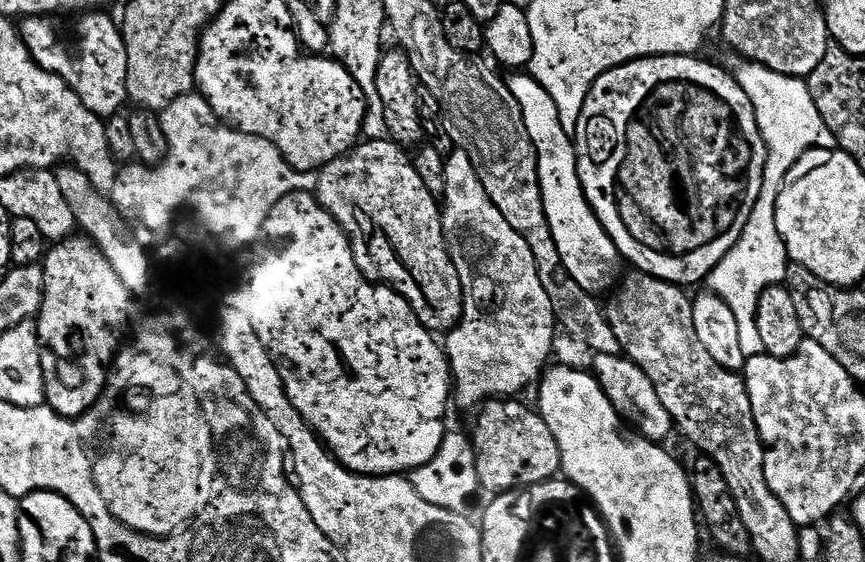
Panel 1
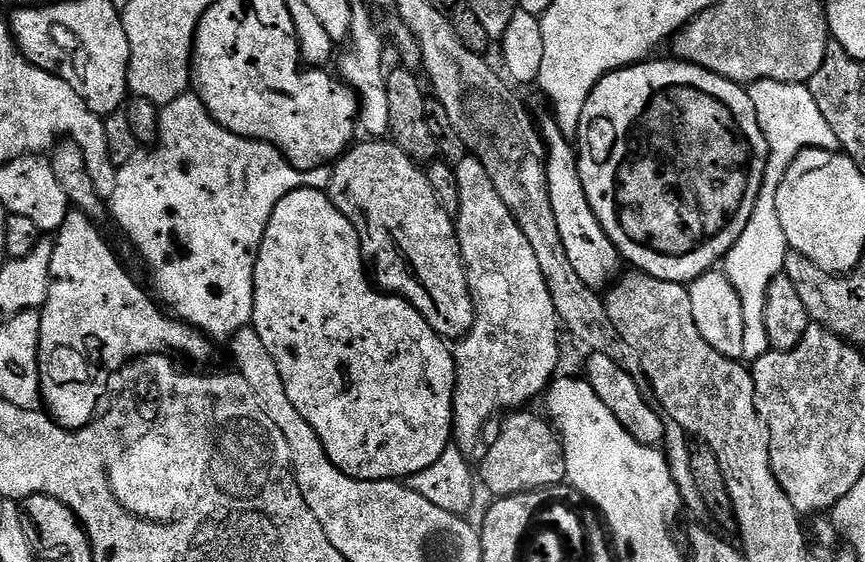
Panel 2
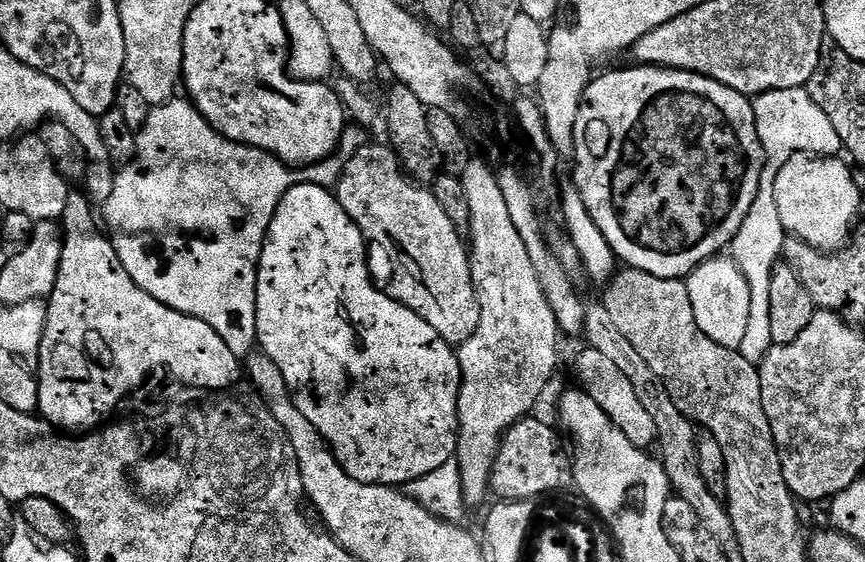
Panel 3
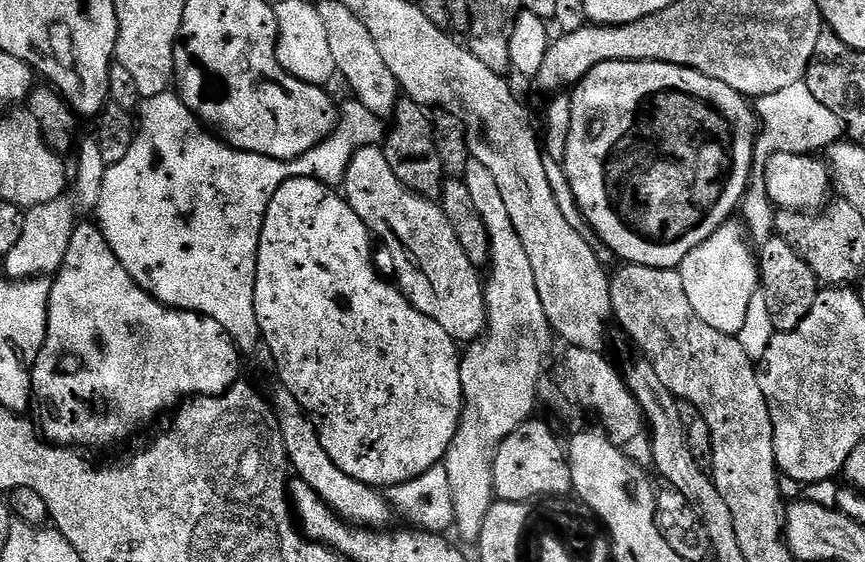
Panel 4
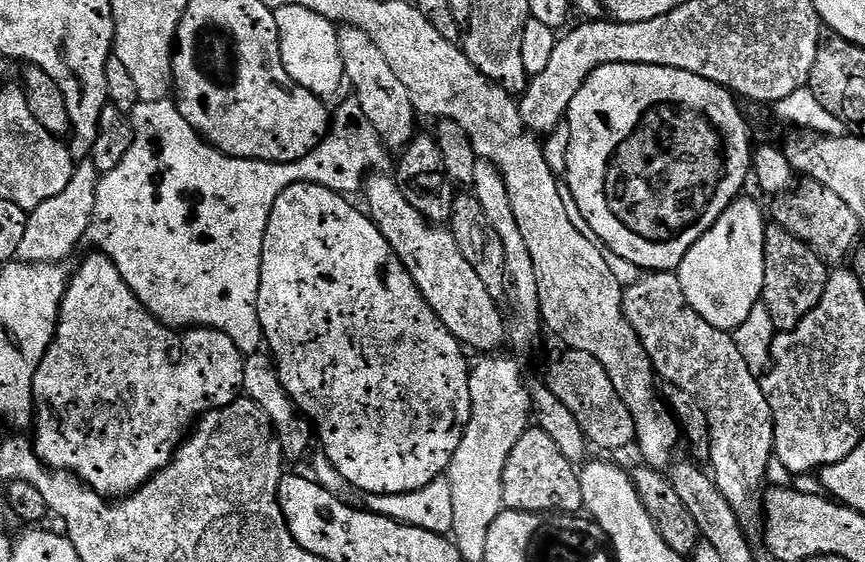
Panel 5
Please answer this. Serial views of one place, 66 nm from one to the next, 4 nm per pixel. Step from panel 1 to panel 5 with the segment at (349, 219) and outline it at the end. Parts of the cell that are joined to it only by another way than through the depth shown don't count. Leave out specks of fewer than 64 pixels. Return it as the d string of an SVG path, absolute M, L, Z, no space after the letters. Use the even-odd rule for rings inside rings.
M372 174L363 181L364 200L366 211L372 217L372 221L378 226L378 230L390 242L390 246L396 251L396 257L401 260L409 274L414 278L421 294L426 298L428 305L438 314L438 318L454 334L454 338L459 340L465 349L480 352L476 354L492 354L506 344L506 316L500 313L500 308L496 305L493 289L487 288L483 284L482 278L475 272L474 267L463 257L462 250L458 248L458 242L452 236L447 227L437 226L432 221L426 219L410 202L406 202L406 194L397 186L395 179L391 175Z

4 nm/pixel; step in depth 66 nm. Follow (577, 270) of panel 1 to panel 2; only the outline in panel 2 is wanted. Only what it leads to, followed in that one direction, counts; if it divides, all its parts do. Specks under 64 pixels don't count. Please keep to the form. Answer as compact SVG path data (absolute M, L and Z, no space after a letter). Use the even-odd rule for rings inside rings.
M548 114L544 121L541 119L538 128L542 133L546 149L546 182L550 194L550 206L554 210L554 222L558 224L558 234L562 238L566 258L570 258L570 266L574 266L574 274L578 274L578 278L582 278L586 286L607 290L621 275L622 257L609 238L605 225L601 224L600 217L594 214L592 201L586 198L577 149L573 141L564 136L556 125L555 115Z

